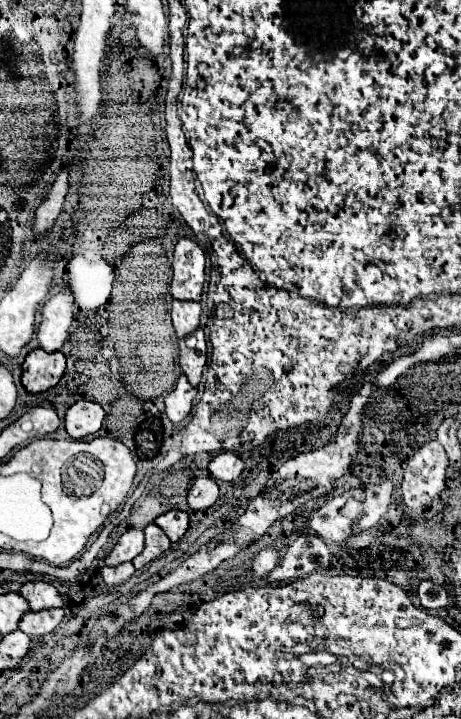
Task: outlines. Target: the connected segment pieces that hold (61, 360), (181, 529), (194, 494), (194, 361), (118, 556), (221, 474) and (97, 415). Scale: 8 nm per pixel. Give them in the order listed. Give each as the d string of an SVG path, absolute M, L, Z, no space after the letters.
M33 349L23 361L23 387L31 393L41 393L59 383L65 373L65 355L47 353L45 349Z
M169 511L169 513L163 513L161 517L157 517L155 523L157 523L157 525L167 533L167 537L175 543L175 541L179 541L179 539L185 535L185 531L187 531L187 527L189 527L189 517L187 517L187 513L183 513L183 511Z
M211 477L197 479L187 491L187 503L191 509L209 509L219 497L219 487Z
M195 329L195 333L179 341L179 365L193 387L197 387L201 381L205 361L207 361L207 343L203 337L203 329Z
M129 529L127 533L121 535L113 551L105 557L105 565L115 567L125 561L133 561L141 551L143 551L143 531L141 529Z
M219 453L209 463L209 473L217 481L235 481L243 471L243 461L235 453Z
M77 401L65 413L65 429L73 439L83 439L101 429L105 411L99 403Z

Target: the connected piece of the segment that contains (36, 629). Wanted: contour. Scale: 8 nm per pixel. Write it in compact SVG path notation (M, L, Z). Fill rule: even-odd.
M45 609L45 611L29 611L23 615L19 629L29 637L41 637L51 633L63 621L63 609Z

